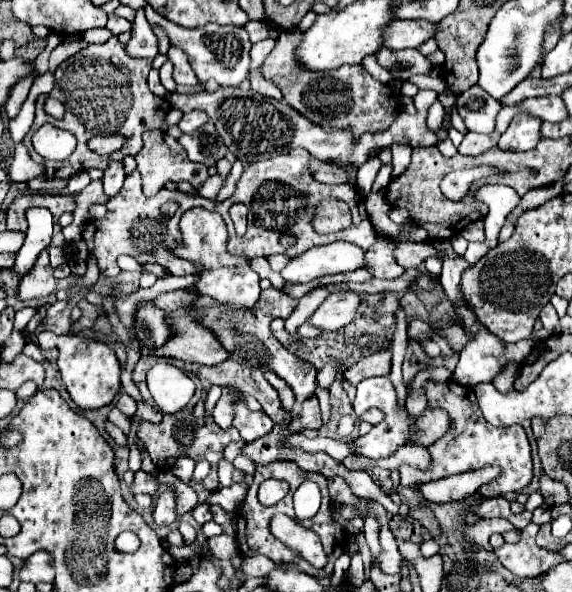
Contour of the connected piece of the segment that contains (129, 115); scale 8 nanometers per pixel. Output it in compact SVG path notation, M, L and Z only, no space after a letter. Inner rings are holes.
M111 36L105 44L91 44L73 58L65 60L55 70L55 86L51 90L51 98L57 98L65 104L67 112L63 120L55 120L57 128L69 130L77 138L77 148L71 154L71 158L61 162L47 162L43 160L31 146L31 134L39 130L43 124L47 124L47 114L43 112L43 100L35 102L35 122L29 130L29 134L23 138L23 144L29 148L29 154L35 162L43 162L47 172L47 178L71 178L73 174L89 168L105 170L109 162L123 162L125 156L135 156L141 148L141 134L145 130L167 130L165 116L171 110L171 104L165 98L155 96L147 88L147 74L151 70L151 60L147 58L131 58L125 52L125 44L117 40L117 36ZM95 134L119 134L125 136L131 144L131 148L121 148L121 152L113 156L99 156L87 148L87 140Z

